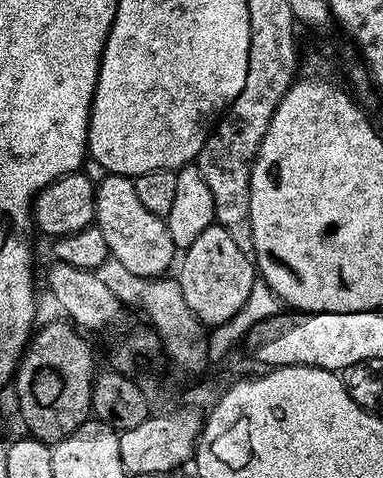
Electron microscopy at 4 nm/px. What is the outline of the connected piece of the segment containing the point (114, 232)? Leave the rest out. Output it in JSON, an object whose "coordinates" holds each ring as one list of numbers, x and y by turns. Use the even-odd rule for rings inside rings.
{"coordinates":[[106,175,103,178,94,190,94,221,104,234,110,256,124,263,133,275,161,278,167,272,165,269,176,261,172,235,168,235,165,220,152,215,152,211,146,210,140,199,136,199,136,187,131,178,121,175]]}

